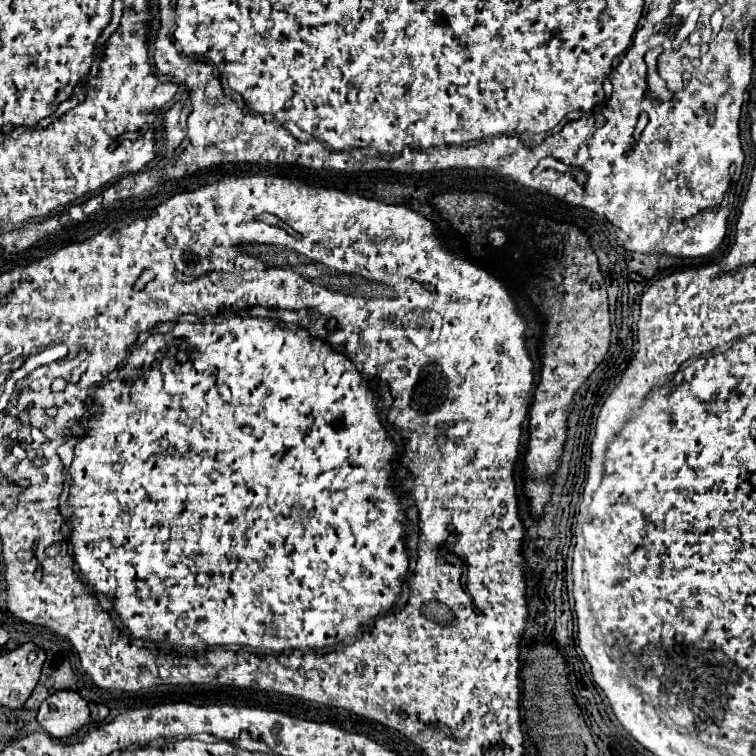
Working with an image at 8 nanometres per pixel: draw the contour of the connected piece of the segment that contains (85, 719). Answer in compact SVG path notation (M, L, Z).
M58 690L48 696L38 712L38 724L54 738L66 738L90 722L90 706L74 690Z

